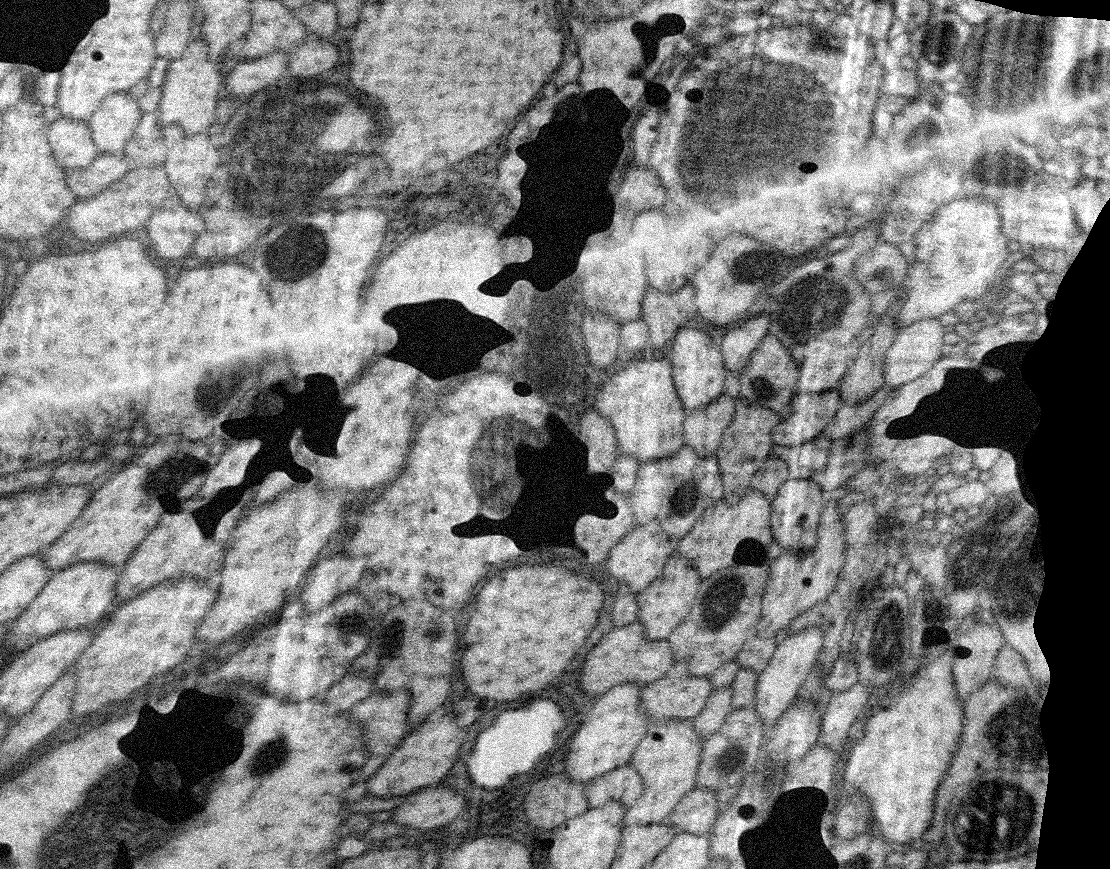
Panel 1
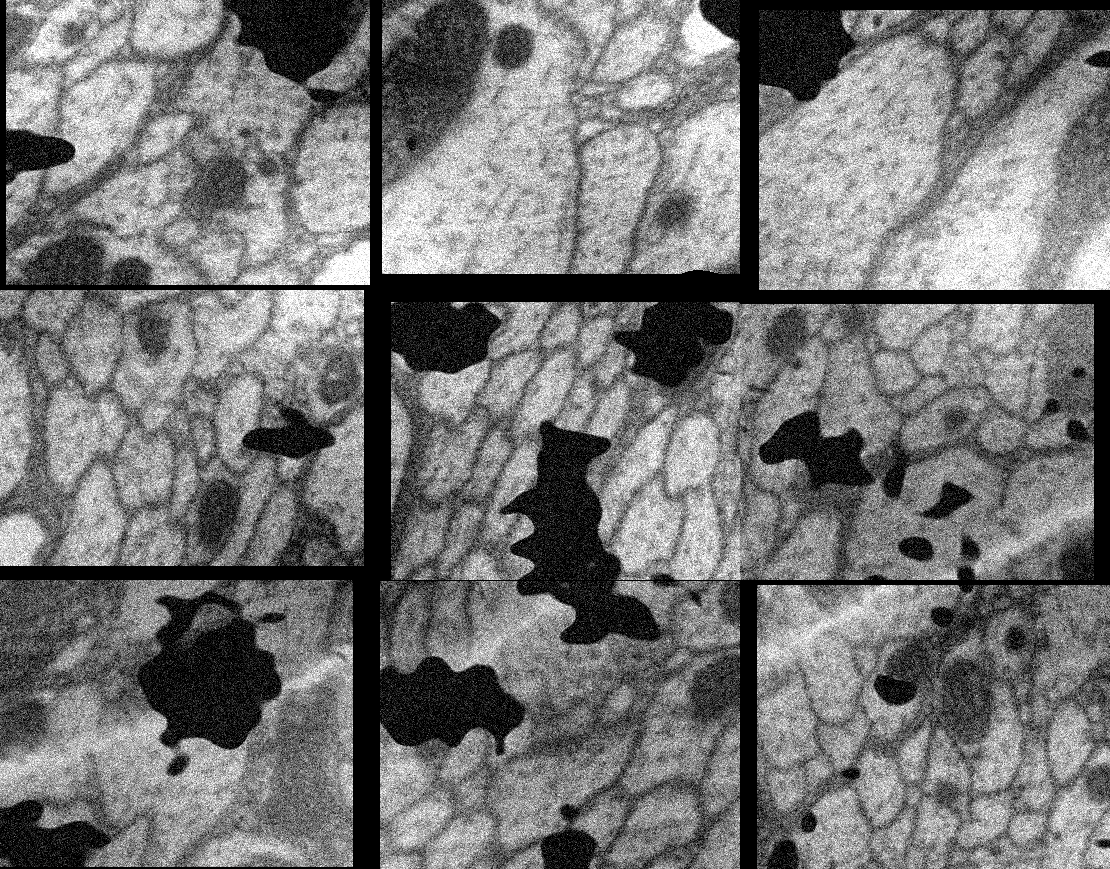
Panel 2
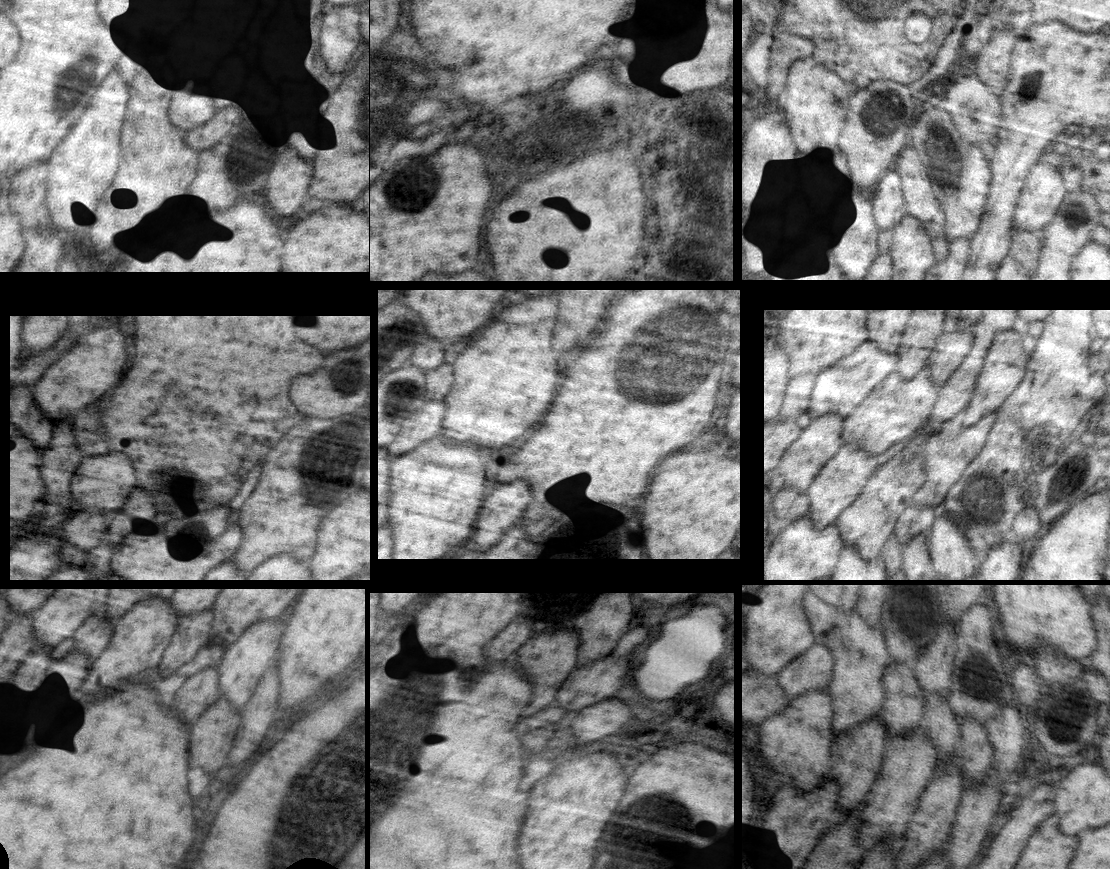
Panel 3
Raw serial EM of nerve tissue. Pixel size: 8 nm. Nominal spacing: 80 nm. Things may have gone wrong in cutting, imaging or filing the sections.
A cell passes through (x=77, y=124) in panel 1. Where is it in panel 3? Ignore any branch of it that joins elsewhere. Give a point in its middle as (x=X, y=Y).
(x=191, y=104)

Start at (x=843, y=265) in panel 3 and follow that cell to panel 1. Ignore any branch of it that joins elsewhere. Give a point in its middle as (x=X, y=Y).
(x=699, y=375)

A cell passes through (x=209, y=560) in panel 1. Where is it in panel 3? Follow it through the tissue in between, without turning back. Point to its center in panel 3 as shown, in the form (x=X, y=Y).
(x=359, y=537)

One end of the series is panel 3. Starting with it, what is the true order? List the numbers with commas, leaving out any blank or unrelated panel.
3, 2, 1

